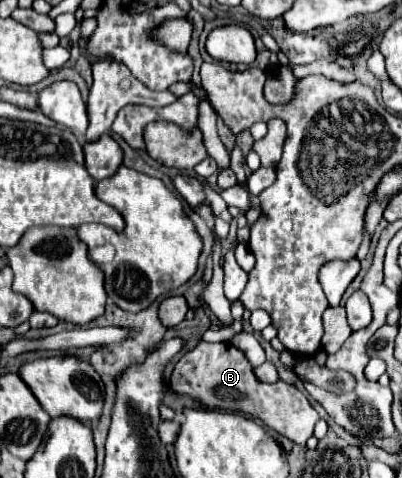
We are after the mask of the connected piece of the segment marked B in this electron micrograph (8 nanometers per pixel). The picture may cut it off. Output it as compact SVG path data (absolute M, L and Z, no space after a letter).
M199 341L197 347L185 353L175 365L169 377L169 387L175 395L191 397L207 409L239 411L249 417L257 417L267 427L271 427L273 431L291 439L297 445L307 443L307 439L313 435L315 423L319 421L317 411L311 407L307 397L299 389L283 381L277 381L273 385L261 383L253 375L253 367L247 361L247 357L237 347L227 343Z

